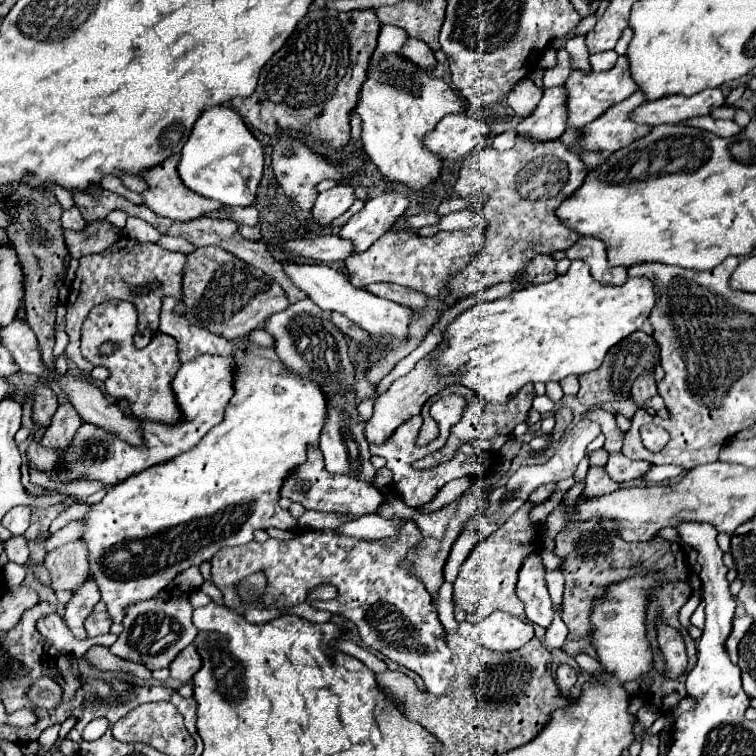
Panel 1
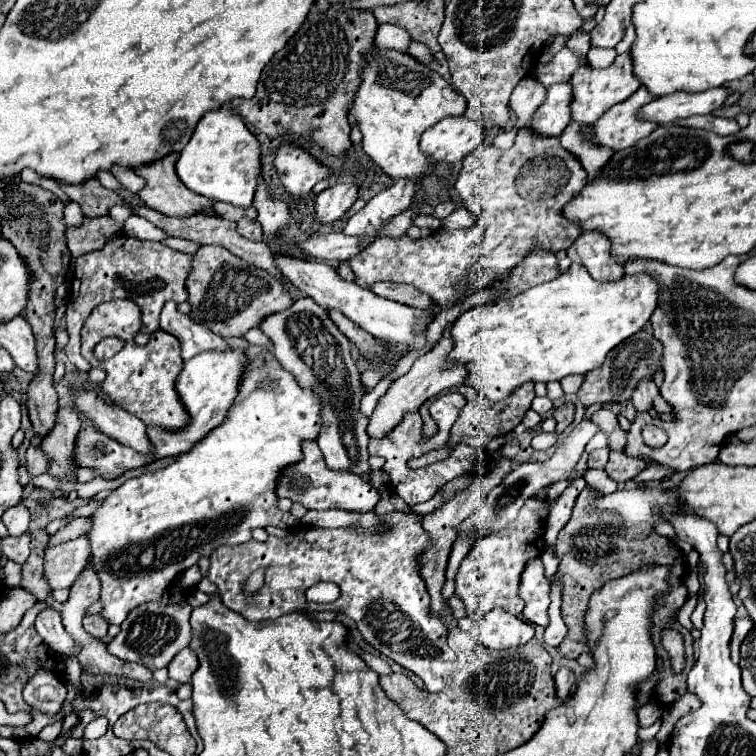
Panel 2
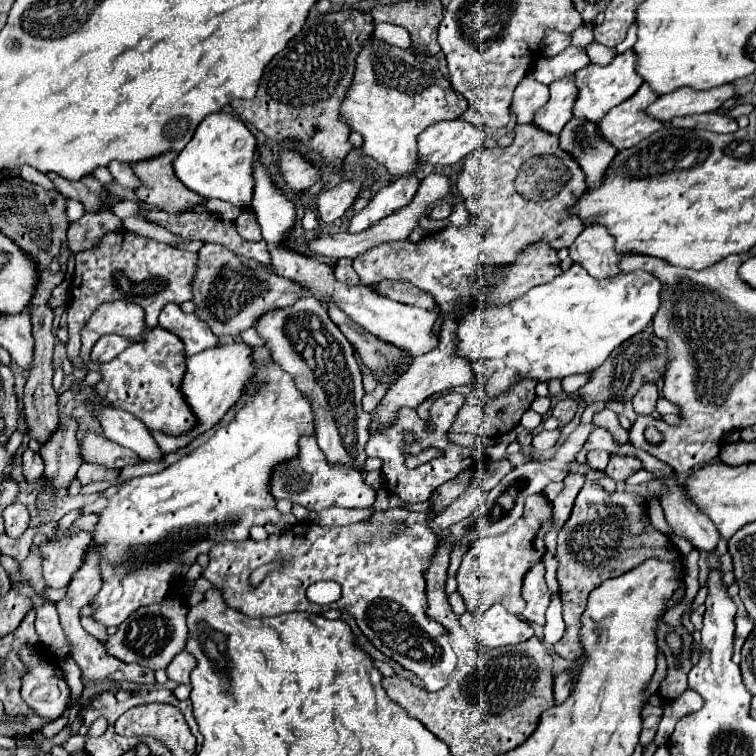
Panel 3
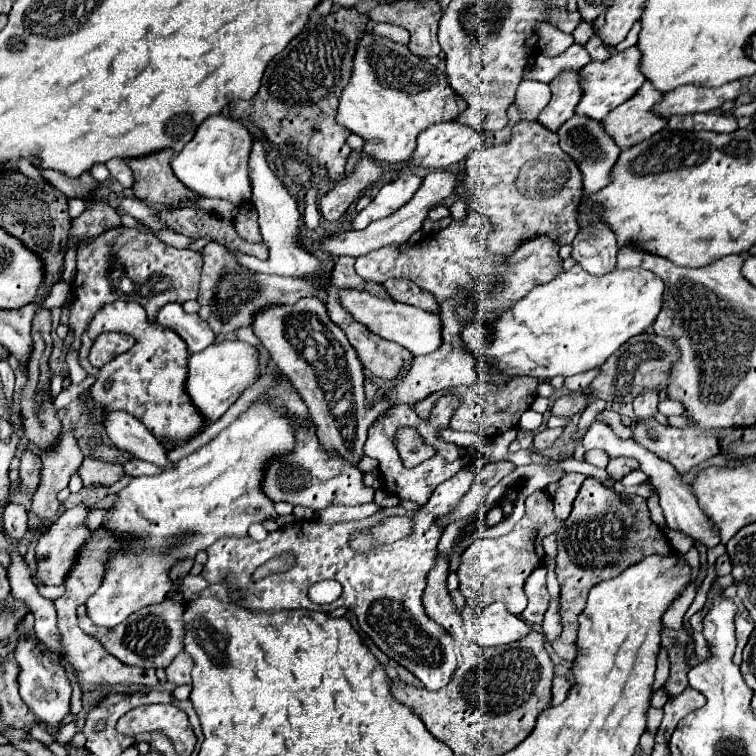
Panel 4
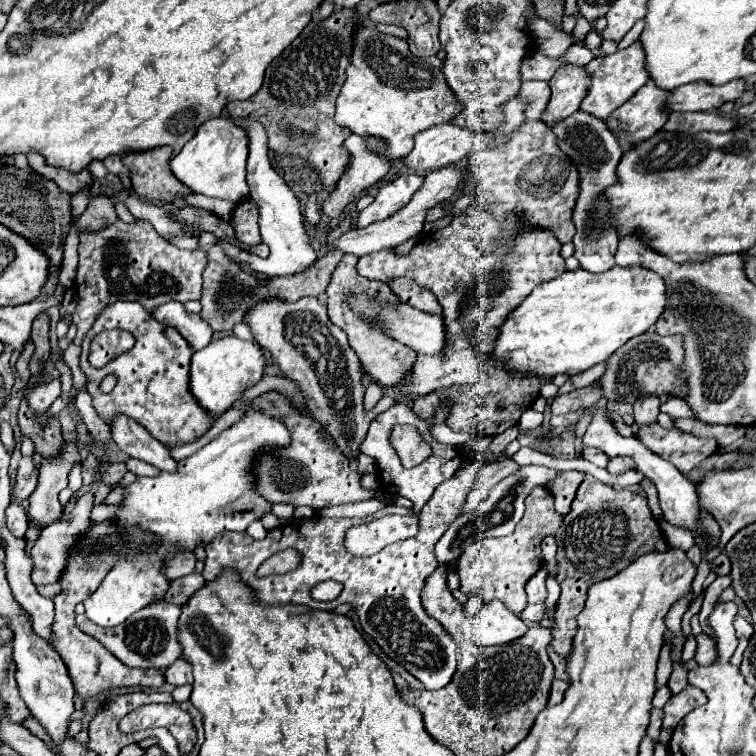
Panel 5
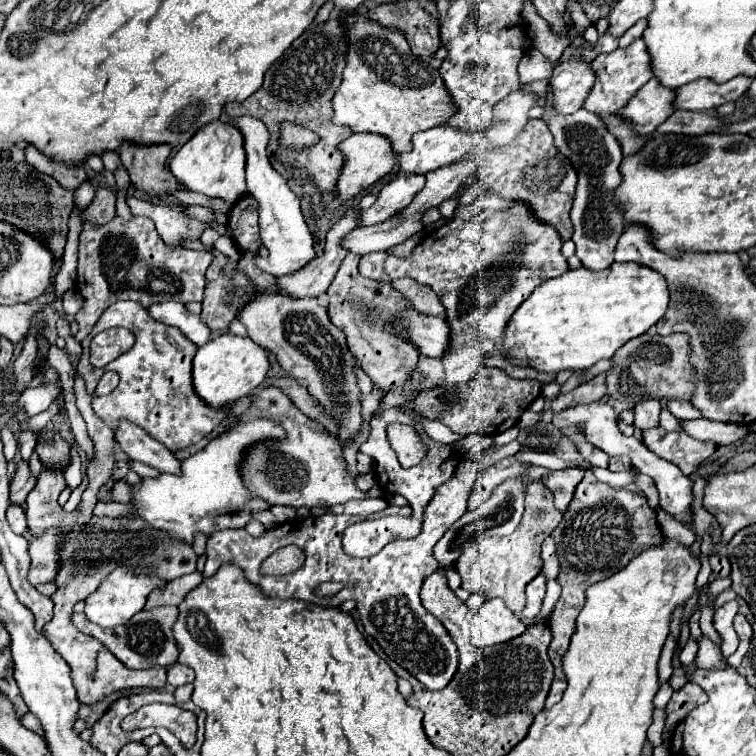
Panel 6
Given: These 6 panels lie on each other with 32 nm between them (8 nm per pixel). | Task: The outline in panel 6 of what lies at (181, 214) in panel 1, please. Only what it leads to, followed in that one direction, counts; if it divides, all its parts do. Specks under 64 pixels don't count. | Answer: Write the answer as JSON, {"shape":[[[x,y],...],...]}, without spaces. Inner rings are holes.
{"shape":[[[132,144],[120,146],[120,160],[126,166],[132,184],[144,194],[166,194],[168,190],[182,190],[174,176],[166,170],[166,158],[172,152],[170,144]]]}

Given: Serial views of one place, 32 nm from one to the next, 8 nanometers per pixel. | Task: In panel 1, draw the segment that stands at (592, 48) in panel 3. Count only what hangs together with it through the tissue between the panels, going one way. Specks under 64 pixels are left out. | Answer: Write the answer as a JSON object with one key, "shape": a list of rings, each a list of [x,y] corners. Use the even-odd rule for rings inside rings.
{"shape":[[[606,50],[606,52],[594,52],[590,54],[590,64],[594,70],[606,70],[612,68],[616,60],[616,52],[614,50]]]}

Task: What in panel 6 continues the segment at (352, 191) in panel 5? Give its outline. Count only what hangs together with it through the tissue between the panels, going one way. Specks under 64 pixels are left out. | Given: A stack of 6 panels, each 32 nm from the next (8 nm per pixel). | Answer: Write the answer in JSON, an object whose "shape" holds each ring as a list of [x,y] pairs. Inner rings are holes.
{"shape":[[[366,132],[366,134],[352,134],[350,138],[346,138],[344,142],[338,144],[340,154],[344,156],[344,164],[338,176],[338,186],[336,186],[336,198],[328,204],[330,210],[340,208],[346,200],[354,198],[358,192],[370,188],[376,180],[380,180],[384,174],[388,174],[392,170],[392,166],[396,164],[396,154],[392,150],[390,141],[379,134]]]}

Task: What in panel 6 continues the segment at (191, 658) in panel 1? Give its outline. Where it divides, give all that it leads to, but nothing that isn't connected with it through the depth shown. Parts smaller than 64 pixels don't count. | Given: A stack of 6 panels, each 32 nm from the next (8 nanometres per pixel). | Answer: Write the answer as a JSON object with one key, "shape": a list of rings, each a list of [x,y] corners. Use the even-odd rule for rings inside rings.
{"shape":[[[174,664],[168,670],[168,684],[172,686],[184,686],[184,684],[192,684],[194,682],[194,670],[182,664]]]}

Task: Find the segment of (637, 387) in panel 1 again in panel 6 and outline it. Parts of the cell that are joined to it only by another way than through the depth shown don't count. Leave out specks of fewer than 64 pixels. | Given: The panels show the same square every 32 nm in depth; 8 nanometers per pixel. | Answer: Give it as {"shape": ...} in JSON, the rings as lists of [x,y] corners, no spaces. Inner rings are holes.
{"shape":[[[644,400],[642,404],[634,406],[634,426],[640,430],[650,430],[660,426],[660,402],[658,400]]]}

